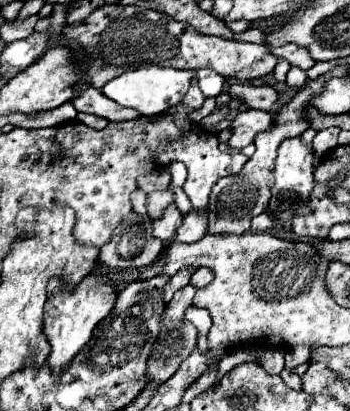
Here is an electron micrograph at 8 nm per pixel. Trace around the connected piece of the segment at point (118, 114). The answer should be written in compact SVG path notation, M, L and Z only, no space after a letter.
M89 86L83 90L83 94L79 98L71 100L77 112L89 112L95 116L103 116L111 122L123 122L123 120L135 120L135 118L143 118L141 112L133 112L133 108L125 108L119 106L117 102L105 98L97 88Z

